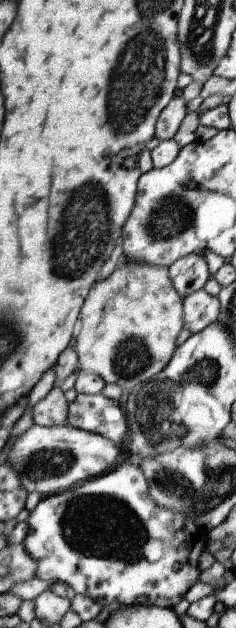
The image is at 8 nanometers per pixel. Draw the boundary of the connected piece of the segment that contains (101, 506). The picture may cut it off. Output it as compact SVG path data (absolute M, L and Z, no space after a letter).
M126 459L120 465L115 466L112 471L106 472L102 476L95 477L89 481L80 483L67 492L62 492L53 496L46 496L33 509L28 516L28 533L23 544L26 549L39 561L37 577L44 581L63 581L71 586L76 594L82 594L95 599L100 605L112 605L118 603L124 606L157 605L165 608L172 608L184 599L184 593L197 581L200 571L196 567L200 553L205 549L207 533L194 525L191 519L185 517L183 513L172 511L158 505L151 496L147 477L133 459Z

